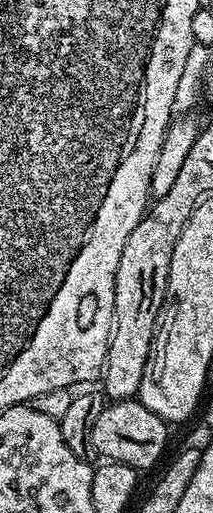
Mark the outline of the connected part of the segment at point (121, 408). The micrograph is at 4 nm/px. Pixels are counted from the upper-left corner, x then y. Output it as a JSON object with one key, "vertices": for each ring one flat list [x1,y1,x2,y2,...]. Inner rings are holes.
{"vertices":[[137,398,120,399,107,402,100,417,96,417,96,425,92,425,92,445,103,460,123,463,135,469,154,467,166,451,166,431,168,424,156,417,152,409,139,403]]}

